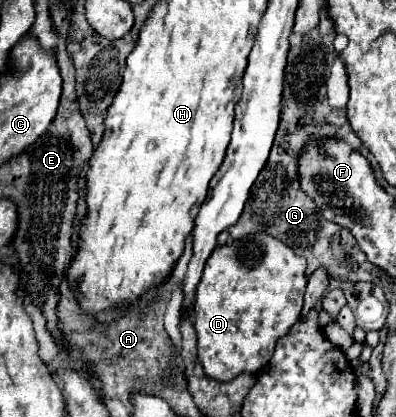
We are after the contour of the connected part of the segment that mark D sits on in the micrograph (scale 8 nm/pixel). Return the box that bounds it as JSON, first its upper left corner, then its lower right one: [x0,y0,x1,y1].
[194,233,306,381]

